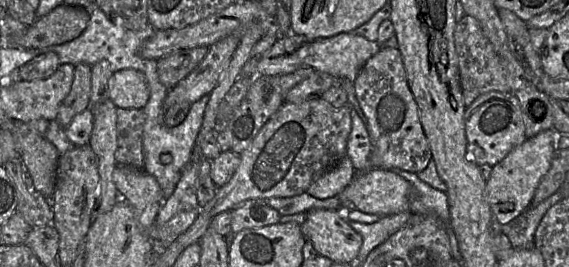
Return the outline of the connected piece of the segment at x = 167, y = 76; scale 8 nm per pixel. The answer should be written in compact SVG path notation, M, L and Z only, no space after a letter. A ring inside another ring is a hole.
M208 47L175 51L157 61L160 82L168 89L185 79L205 58Z

